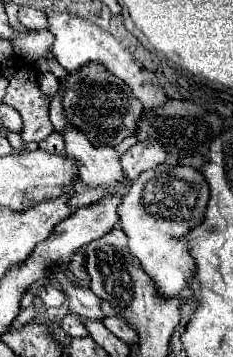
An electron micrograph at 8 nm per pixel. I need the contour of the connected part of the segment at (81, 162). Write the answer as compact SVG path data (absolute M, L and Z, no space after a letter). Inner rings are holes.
M69 121L61 135L65 141L65 155L75 159L77 175L89 189L111 187L113 191L109 195L123 195L125 187L121 183L125 181L125 175L119 163L119 153L115 149L93 147L89 139L75 131Z

